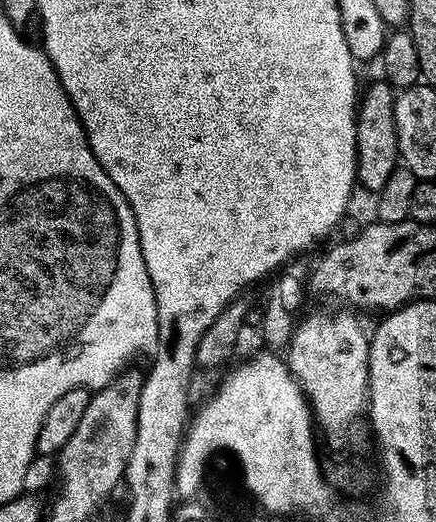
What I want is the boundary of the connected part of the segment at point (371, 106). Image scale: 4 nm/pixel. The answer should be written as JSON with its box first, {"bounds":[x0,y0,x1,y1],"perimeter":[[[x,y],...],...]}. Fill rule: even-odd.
{"bounds":[355,79,400,194],"perimeter":[[[376,79],[367,90],[362,90],[355,111],[355,134],[357,135],[357,167],[355,175],[360,186],[371,193],[382,194],[389,175],[397,168],[400,160],[399,140],[397,139],[397,119],[395,118],[396,90],[389,82]]]}

